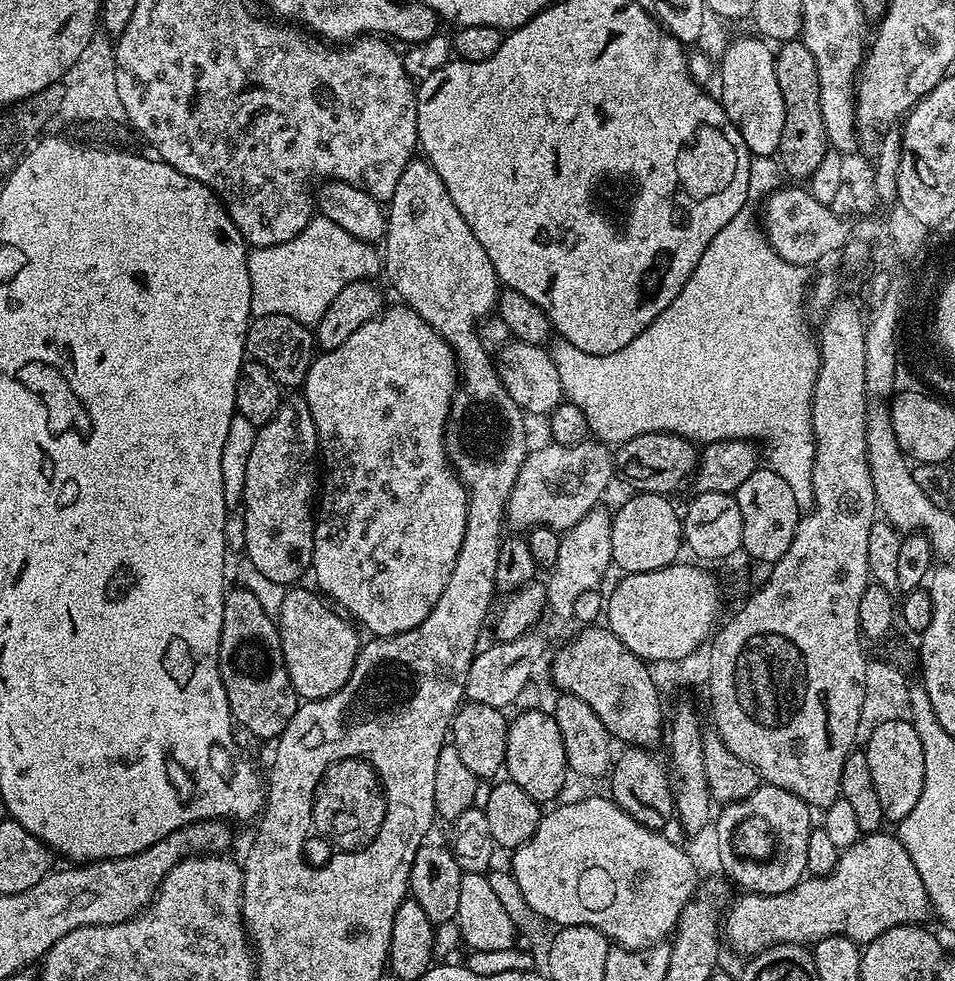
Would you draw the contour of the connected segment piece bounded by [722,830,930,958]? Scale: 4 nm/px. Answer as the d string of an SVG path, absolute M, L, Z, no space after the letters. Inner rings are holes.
M881 830L879 832L870 832L859 837L861 840L853 842L849 848L845 847L840 853L838 862L834 866L834 870L829 876L814 876L809 875L807 878L795 884L794 887L788 892L783 892L777 896L761 896L759 892L749 892L747 894L740 894L740 897L733 899L731 903L727 905L726 911L722 916L722 936L728 944L736 952L741 952L744 958L751 958L764 952L768 948L771 948L774 944L803 944L805 946L811 946L816 943L817 940L826 938L827 936L845 936L854 941L855 944L861 946L867 946L874 938L878 938L890 930L894 926L902 926L903 924L920 924L924 922L927 916L930 916L930 905L928 903L928 895L926 894L926 888L922 886L922 874L918 874L918 866L914 866L914 862L910 858L910 854L906 854L906 846L902 846L899 835L888 833L888 830ZM795 920L800 920L800 924L804 928L796 928L793 932L788 932L788 927L791 926Z

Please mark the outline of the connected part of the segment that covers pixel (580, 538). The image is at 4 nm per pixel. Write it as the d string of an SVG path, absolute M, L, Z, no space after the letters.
M604 506L591 508L573 528L561 535L558 546L558 558L550 566L552 572L546 579L548 589L547 603L550 612L556 616L573 615L574 604L583 591L596 590L601 587L608 568L613 567L612 551L610 550L610 530L612 529L612 512Z

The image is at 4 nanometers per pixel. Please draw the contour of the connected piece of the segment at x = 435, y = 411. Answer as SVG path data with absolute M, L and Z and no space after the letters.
M396 302L393 308L385 307L368 322L358 326L358 330L354 330L354 334L350 334L350 338L346 338L342 346L329 352L321 351L313 359L302 385L304 401L310 406L310 414L314 414L314 426L322 453L322 491L318 496L318 511L314 516L316 529L310 572L311 575L316 575L316 580L320 583L319 591L325 597L342 602L345 613L353 621L361 620L372 631L373 637L393 636L406 630L414 630L414 626L418 626L436 609L438 598L442 598L442 590L446 590L450 574L458 562L462 540L466 538L468 492L452 469L448 451L444 449L444 422L457 383L458 365L452 347L414 309L403 302Z

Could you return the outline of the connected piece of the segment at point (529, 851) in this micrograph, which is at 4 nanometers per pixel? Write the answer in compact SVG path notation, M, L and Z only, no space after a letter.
M607 795L604 796L588 796L585 798L585 800L572 800L569 802L569 804L557 803L555 806L552 806L557 806L557 808L552 808L549 810L549 812L547 809L547 811L545 811L543 815L541 815L540 825L538 826L536 833L534 833L534 835L532 836L532 839L527 840L526 843L522 845L522 847L515 849L515 851L511 853L512 865L510 865L510 871L513 878L515 878L518 882L518 886L522 890L522 898L526 898L529 909L531 909L531 911L535 913L535 915L537 912L538 915L545 916L545 918L548 920L553 920L553 922L556 923L556 926L563 926L565 924L585 924L586 926L594 926L599 932L602 933L602 935L608 937L609 941L611 941L613 945L619 946L621 948L631 948L633 950L638 948L648 948L654 944L661 943L661 941L663 941L665 938L671 937L672 933L675 932L676 923L678 922L678 918L682 914L682 910L688 904L688 901L692 899L694 893L698 888L698 879L696 880L696 868L694 865L692 865L691 858L683 852L685 849L681 847L681 845L670 842L667 838L665 838L663 831L642 826L639 822L637 822L637 820L630 818L630 814L626 814L626 810L619 808L615 800L609 798Z

